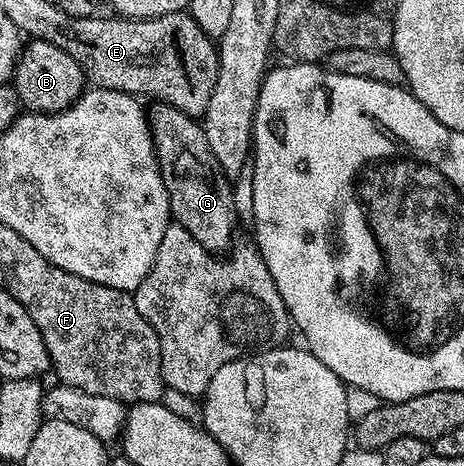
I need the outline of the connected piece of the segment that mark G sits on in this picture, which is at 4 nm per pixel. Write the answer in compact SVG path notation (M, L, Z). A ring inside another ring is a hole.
M153 103L150 106L147 109L149 130L163 187L167 187L172 220L191 231L194 239L210 253L220 254L228 250L234 244L237 205L233 202L233 189L229 186L232 185L231 179L223 167L219 167L219 159L215 159L211 152L211 143L207 143L204 124L198 118L188 117L174 105Z

